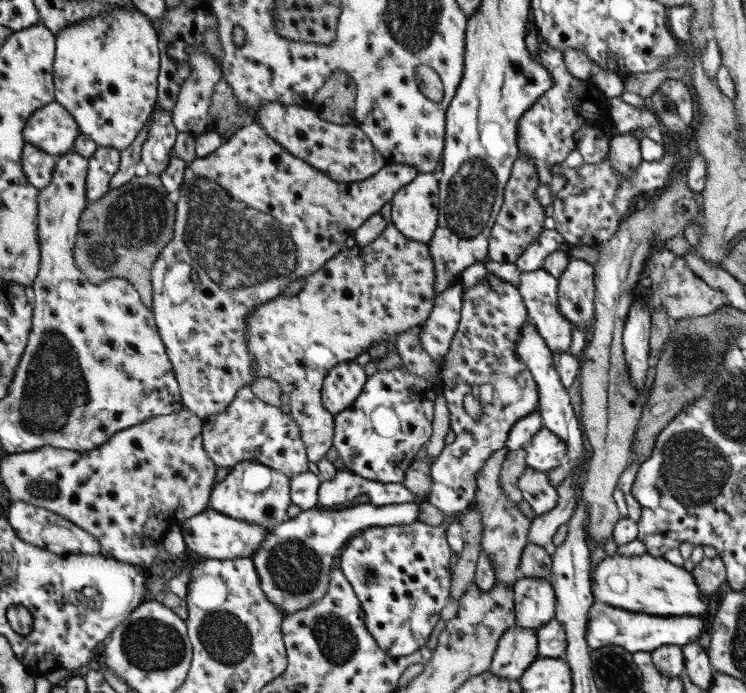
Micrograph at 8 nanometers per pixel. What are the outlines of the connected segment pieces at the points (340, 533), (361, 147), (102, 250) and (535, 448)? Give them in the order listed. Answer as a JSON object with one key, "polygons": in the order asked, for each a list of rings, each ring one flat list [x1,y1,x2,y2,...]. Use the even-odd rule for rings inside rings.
{"polygons":[[[360,503,354,507,333,510,319,507,302,510,296,517,287,518,270,529,251,556,259,574,260,588,266,598,277,608,281,608,286,615,301,608,308,608,313,602,326,596,334,559,354,532,361,532,372,526,412,524,418,520,418,514,420,503,379,507,370,503]],[[279,102,264,103,255,116,266,134,280,143,290,154,304,159,338,182,358,182,374,176,388,163,356,123,339,125,321,119,307,106,284,106]],[[135,175,124,186,109,191,89,203,80,217,76,247,73,249,75,265,91,284,100,286,114,277,124,277,141,296,142,303,151,308,153,290,151,270,162,249,172,240,176,205,162,184,159,175]],[[546,428,540,429,524,449,527,452,526,464,534,470,548,473,565,465,566,443]]]}

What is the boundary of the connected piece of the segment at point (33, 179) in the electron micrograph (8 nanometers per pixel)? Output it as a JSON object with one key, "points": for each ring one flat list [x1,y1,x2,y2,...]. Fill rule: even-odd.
{"points":[[25,143,23,146,21,165,27,180,38,190,46,188,50,184,56,157,45,153,37,146]]}

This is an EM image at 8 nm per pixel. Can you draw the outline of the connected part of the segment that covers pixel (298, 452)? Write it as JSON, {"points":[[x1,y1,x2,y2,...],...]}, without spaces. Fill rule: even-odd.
{"points":[[250,385,243,386,236,393,224,412,203,421,204,450,217,467,230,470,239,462,256,461,289,477,309,471,307,450,294,418,284,414,279,407,262,402,250,390]]}

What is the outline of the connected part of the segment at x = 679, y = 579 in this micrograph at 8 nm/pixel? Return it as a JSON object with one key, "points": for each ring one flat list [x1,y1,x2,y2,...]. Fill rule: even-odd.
{"points":[[616,552,612,557,605,557,591,573,591,589,596,602,633,613,657,617,705,617,708,613,709,598,697,585,693,574,670,564,664,557,654,558,648,553,624,556]]}

